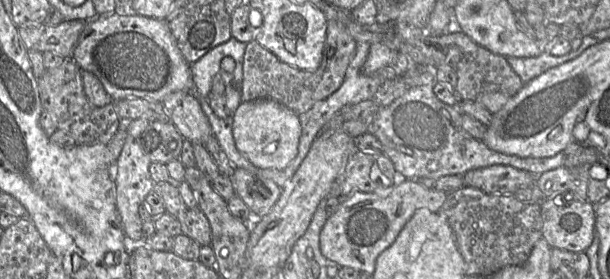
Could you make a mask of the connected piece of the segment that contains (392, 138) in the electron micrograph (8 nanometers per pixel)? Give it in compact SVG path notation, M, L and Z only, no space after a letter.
M416 69L416 77L413 77L413 80L416 86L383 108L368 130L381 143L383 153L392 161L400 179L463 176L470 170L493 165L508 165L538 176L563 166L563 152L552 157L522 158L490 149L463 128L462 112L457 105L447 105L436 97L433 87L437 81L433 69Z

